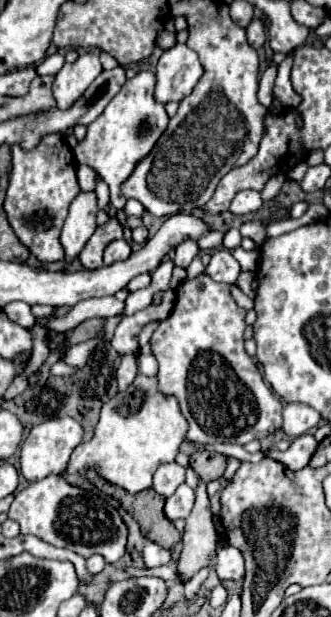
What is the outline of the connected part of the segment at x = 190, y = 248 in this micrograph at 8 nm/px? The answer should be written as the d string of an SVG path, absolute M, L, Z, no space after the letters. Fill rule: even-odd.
M185 240L175 248L175 256L173 256L173 264L179 268L187 268L191 264L191 260L199 254L199 246L193 240Z

